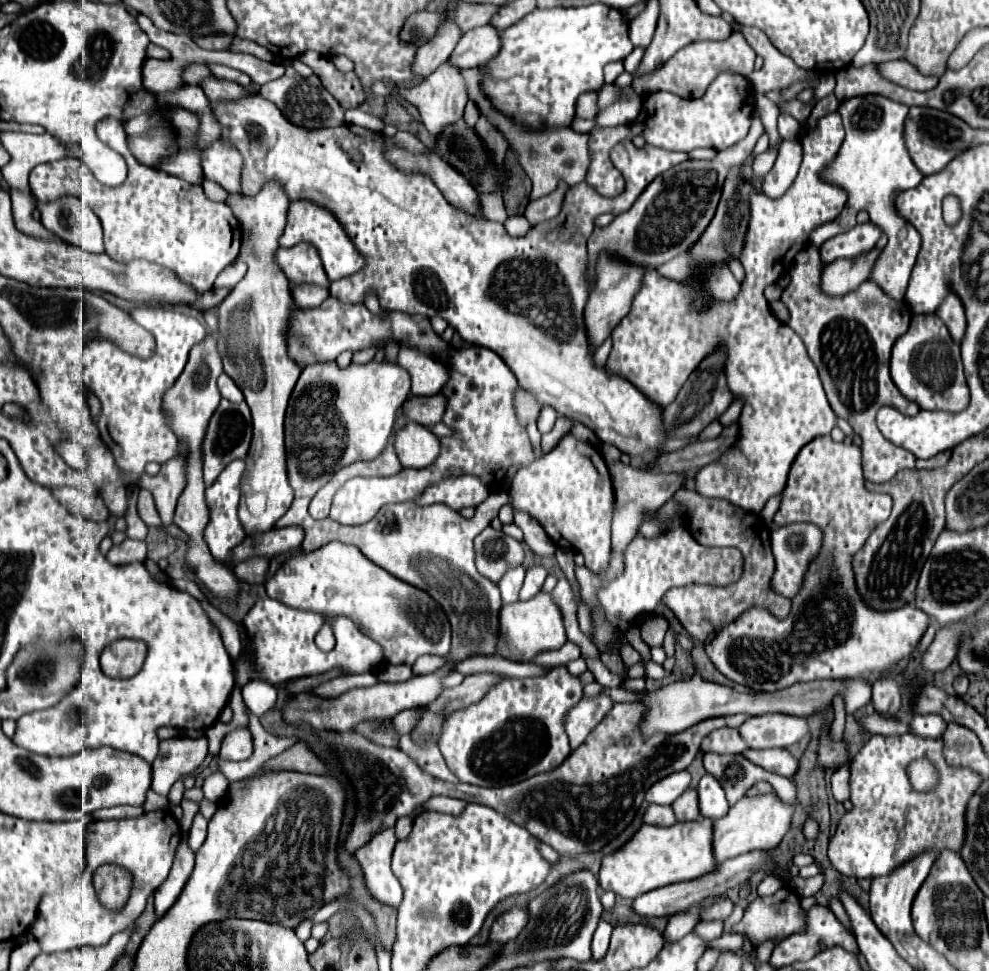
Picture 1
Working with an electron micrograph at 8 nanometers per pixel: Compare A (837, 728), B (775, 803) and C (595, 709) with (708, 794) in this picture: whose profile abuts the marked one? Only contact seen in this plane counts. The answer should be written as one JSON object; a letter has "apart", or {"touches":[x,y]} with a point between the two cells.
{"A":"apart","B":{"touches":[722,816]},"C":"apart"}

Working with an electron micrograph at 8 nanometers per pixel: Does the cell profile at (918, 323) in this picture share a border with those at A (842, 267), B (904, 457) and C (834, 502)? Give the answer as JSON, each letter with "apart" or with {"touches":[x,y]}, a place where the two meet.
{"A":"apart","B":{"touches":[889,368]},"C":"apart"}

